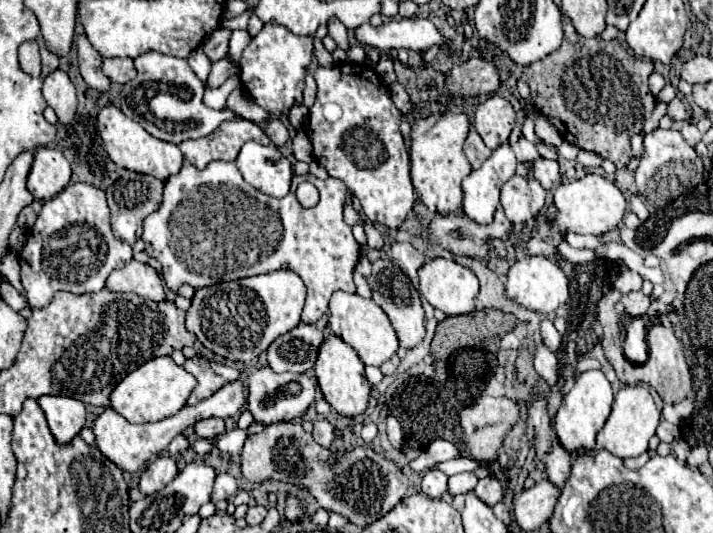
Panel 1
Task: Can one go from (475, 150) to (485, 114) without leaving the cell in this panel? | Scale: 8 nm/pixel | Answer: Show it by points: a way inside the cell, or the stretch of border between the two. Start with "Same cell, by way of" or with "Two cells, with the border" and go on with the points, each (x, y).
Two cells, with the border (472, 125), (474, 126), (474, 129), (476, 129), (476, 131), (480, 134), (480, 137), (482, 137), (482, 139), (484, 140), (486, 147), (492, 150)

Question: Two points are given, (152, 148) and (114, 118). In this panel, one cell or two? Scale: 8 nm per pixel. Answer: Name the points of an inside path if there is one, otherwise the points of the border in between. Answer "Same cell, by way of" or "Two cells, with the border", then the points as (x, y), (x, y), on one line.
Same cell, by way of (119, 133)

